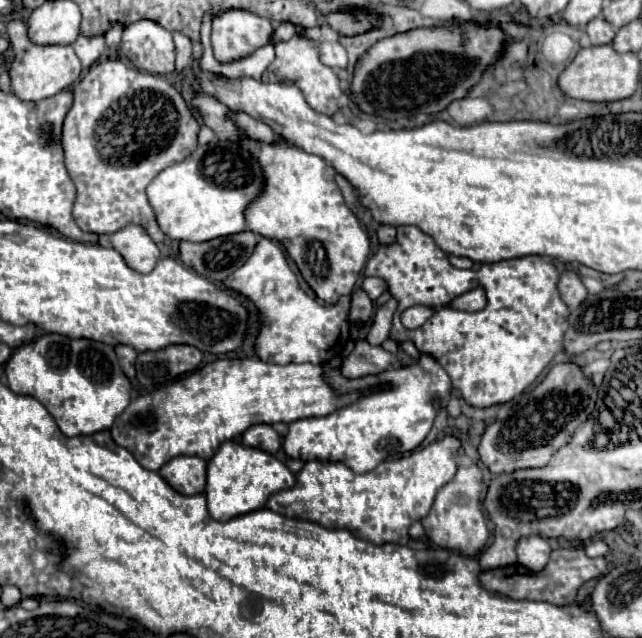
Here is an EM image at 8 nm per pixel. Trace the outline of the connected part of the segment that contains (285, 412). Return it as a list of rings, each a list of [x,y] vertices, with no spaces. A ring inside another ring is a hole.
[[[218,359],[190,375],[184,375],[182,379],[170,383],[164,389],[158,389],[154,393],[134,399],[128,405],[128,409],[124,409],[124,413],[114,421],[110,433],[114,443],[132,451],[132,455],[136,457],[136,461],[140,461],[140,465],[144,465],[144,469],[158,471],[164,463],[168,463],[178,455],[198,455],[208,461],[214,457],[222,441],[236,439],[254,423],[268,423],[268,425],[278,421],[292,423],[304,417],[328,415],[348,405],[348,401],[354,401],[358,395],[360,393],[338,397],[330,389],[330,385],[322,379],[320,365],[312,365],[312,363],[272,365],[260,359]]]

